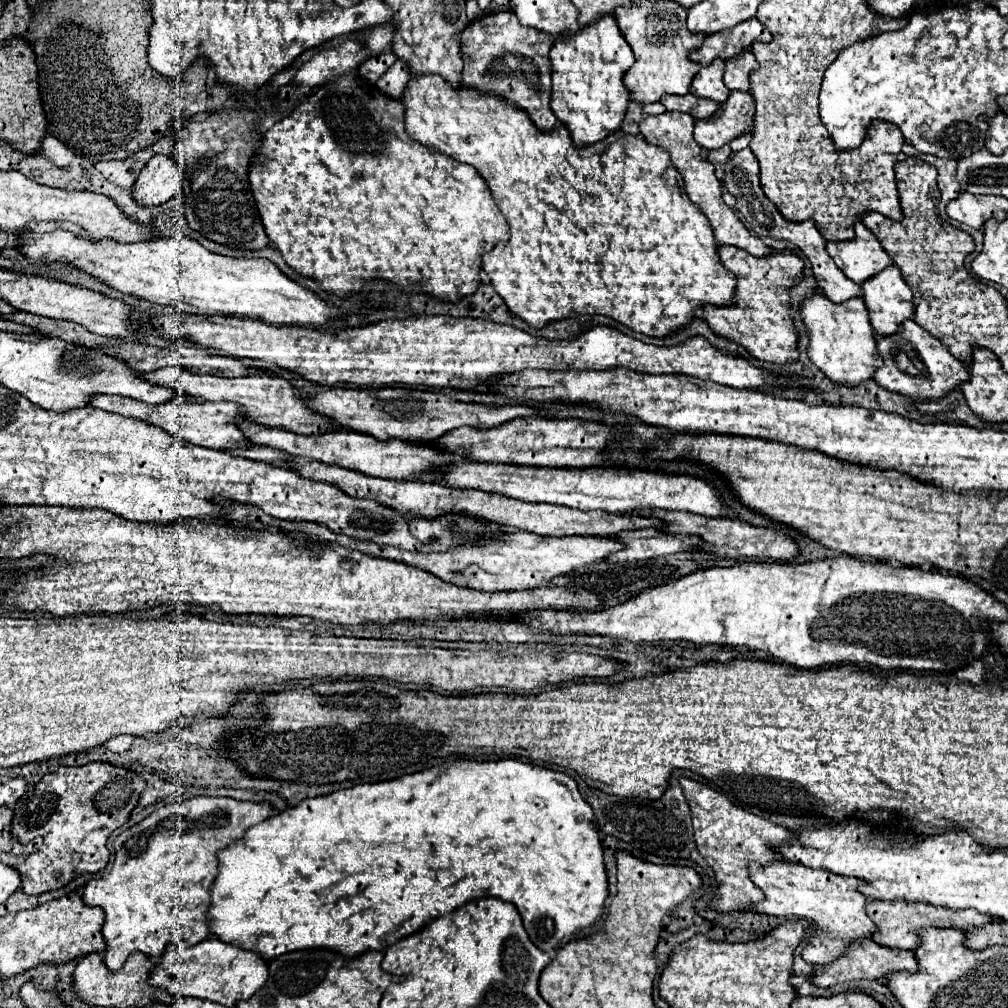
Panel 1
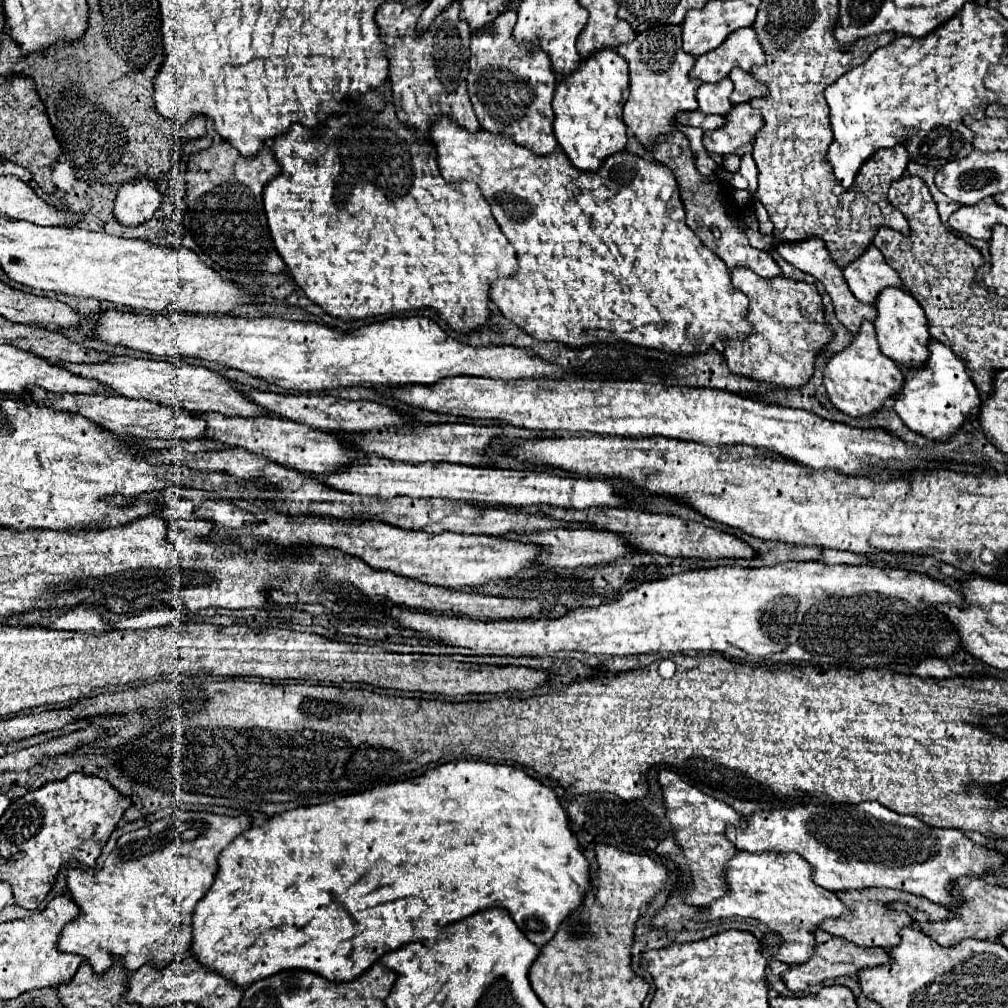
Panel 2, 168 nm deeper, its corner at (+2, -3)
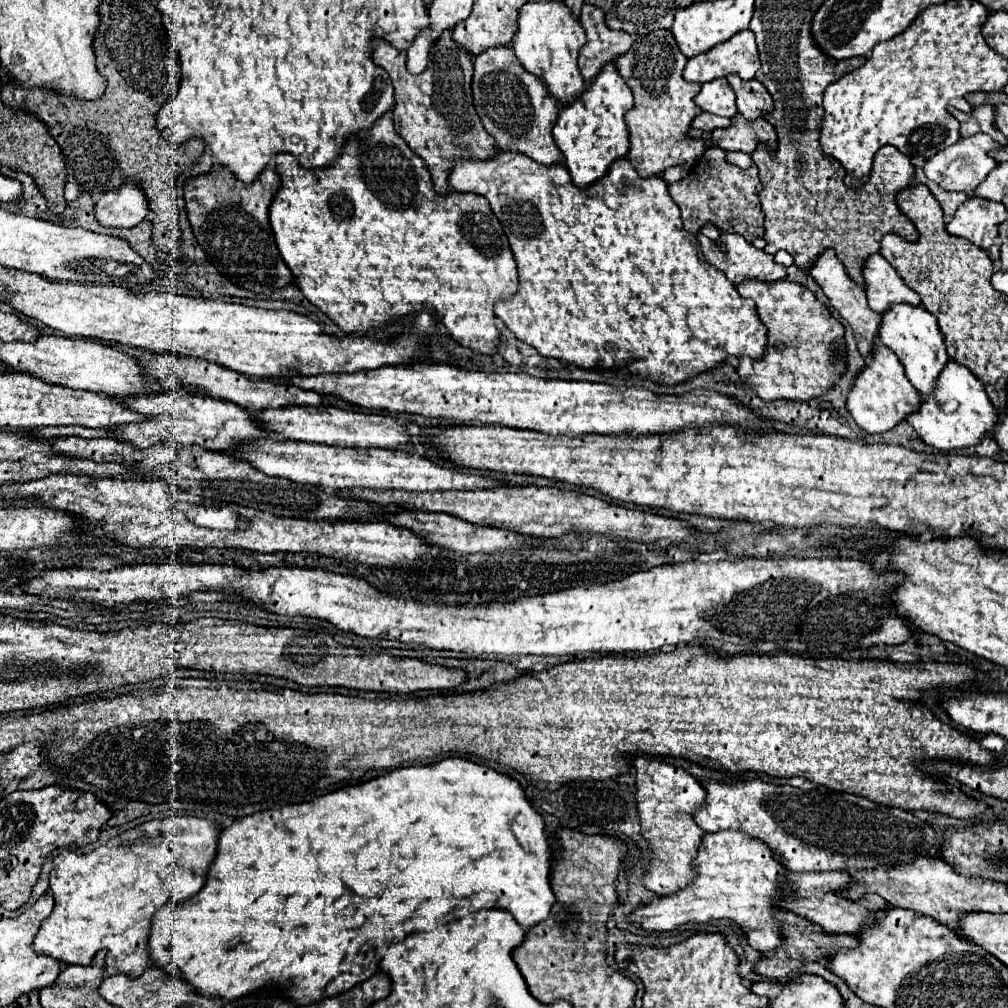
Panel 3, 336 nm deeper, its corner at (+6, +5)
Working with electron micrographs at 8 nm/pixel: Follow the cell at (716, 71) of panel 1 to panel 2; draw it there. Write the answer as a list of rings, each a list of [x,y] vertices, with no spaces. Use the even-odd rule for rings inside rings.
[[[722,79],[718,83],[702,83],[698,87],[698,93],[696,93],[696,99],[698,99],[698,105],[700,105],[698,109],[702,113],[726,115],[732,107],[730,91],[732,91],[730,79]]]

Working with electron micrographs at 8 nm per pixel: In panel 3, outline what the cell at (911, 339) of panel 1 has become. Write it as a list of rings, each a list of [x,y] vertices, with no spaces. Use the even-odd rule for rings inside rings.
[[[948,361],[936,381],[934,393],[924,399],[918,413],[908,417],[908,423],[916,429],[926,445],[938,451],[952,451],[978,445],[998,425],[998,413],[992,407],[984,385],[972,375],[972,371],[954,361]]]

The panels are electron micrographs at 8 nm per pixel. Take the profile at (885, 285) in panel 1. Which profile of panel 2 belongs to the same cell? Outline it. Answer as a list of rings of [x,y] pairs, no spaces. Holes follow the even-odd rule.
[[[884,287],[876,299],[876,309],[878,309],[878,317],[874,321],[874,327],[876,327],[876,339],[880,351],[886,357],[900,361],[906,367],[924,363],[928,355],[926,347],[930,341],[930,333],[928,333],[928,321],[924,317],[924,309],[918,305],[918,301],[900,287]]]

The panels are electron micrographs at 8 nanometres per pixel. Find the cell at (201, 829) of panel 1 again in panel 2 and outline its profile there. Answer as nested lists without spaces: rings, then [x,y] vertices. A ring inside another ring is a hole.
[[[176,811],[142,829],[124,833],[100,871],[96,871],[94,875],[82,869],[68,871],[68,891],[82,913],[62,929],[58,949],[86,957],[96,973],[106,971],[120,957],[128,971],[136,971],[138,967],[148,963],[156,951],[168,955],[166,963],[180,961],[192,943],[194,907],[214,881],[218,869],[216,855],[248,827],[248,815],[228,817],[206,811]]]

